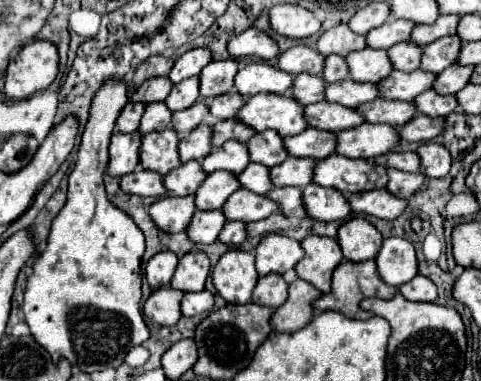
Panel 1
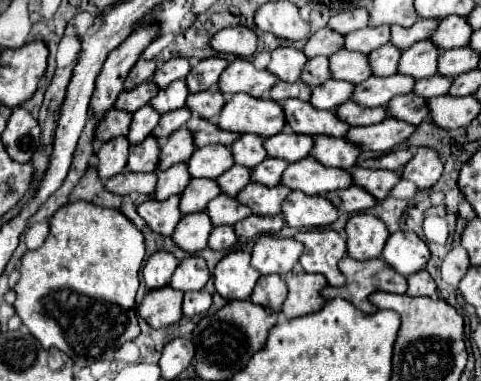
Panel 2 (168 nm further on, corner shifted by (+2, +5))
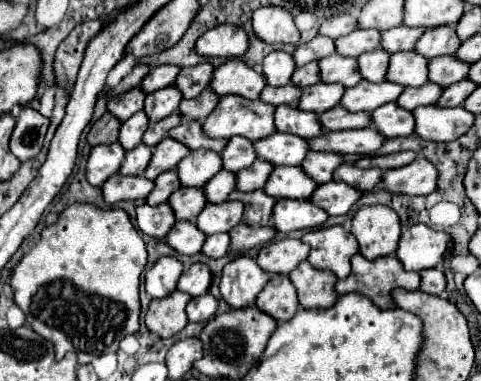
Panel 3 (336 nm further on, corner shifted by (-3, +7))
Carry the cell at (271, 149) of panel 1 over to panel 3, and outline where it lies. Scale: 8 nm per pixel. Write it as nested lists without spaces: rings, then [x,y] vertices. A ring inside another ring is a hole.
[[[231,137],[221,157],[223,157],[223,167],[227,171],[239,173],[241,169],[247,169],[253,165],[253,161],[257,159],[257,153],[255,153],[253,141],[247,141],[245,137]]]

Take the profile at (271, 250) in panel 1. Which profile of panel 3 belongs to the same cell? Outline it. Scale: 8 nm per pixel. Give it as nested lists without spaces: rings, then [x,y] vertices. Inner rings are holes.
[[[299,239],[271,241],[261,247],[257,255],[257,265],[267,273],[291,273],[309,255],[309,245]]]

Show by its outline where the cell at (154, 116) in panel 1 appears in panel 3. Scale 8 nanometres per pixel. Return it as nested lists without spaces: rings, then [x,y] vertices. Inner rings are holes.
[[[139,111],[133,117],[129,117],[127,121],[123,121],[121,133],[119,133],[119,143],[123,145],[123,149],[125,151],[135,149],[141,143],[147,127],[149,127],[149,117],[143,111]]]

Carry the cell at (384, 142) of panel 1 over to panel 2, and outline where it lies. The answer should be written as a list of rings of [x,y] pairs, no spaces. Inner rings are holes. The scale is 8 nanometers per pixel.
[[[314,139],[314,149],[310,151],[310,157],[320,165],[338,169],[352,167],[358,155],[358,147],[354,147],[354,143],[346,143],[346,139]]]

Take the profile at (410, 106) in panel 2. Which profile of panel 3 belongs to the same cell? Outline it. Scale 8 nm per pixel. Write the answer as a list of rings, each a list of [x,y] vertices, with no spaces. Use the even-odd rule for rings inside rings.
[[[395,101],[391,105],[383,105],[371,113],[371,119],[379,133],[383,133],[387,139],[403,137],[413,133],[415,129],[415,117],[411,111],[399,107]]]

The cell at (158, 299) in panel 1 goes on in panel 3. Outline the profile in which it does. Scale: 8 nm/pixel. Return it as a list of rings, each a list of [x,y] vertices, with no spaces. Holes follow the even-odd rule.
[[[179,289],[171,293],[171,297],[153,299],[145,313],[147,329],[151,333],[157,333],[163,339],[179,333],[187,325],[185,305],[189,303],[189,299],[191,297]]]

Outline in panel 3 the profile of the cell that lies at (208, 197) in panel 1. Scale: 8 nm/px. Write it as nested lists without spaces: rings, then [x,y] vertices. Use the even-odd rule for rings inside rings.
[[[179,187],[171,199],[169,205],[175,211],[177,219],[187,219],[187,221],[195,221],[197,215],[203,211],[203,205],[207,203],[203,189],[183,189]]]

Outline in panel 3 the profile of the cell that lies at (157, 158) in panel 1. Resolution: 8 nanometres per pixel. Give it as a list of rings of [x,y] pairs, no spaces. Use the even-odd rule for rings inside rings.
[[[143,143],[139,147],[127,151],[119,173],[123,173],[123,175],[143,175],[149,161],[151,161],[151,153],[153,153],[153,149],[149,145],[143,145]]]

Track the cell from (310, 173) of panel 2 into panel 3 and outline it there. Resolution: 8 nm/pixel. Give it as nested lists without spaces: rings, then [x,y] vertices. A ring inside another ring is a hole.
[[[279,167],[273,169],[265,191],[271,197],[289,197],[289,199],[309,199],[311,193],[317,189],[319,185],[315,181],[311,181],[311,177],[307,177],[307,173],[303,173],[301,167]]]

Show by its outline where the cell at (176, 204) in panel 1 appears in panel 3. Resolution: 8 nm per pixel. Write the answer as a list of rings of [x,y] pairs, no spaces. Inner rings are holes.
[[[167,201],[159,203],[155,207],[141,203],[137,207],[137,225],[143,233],[147,233],[155,239],[163,239],[175,225],[175,215],[171,213],[171,205]]]

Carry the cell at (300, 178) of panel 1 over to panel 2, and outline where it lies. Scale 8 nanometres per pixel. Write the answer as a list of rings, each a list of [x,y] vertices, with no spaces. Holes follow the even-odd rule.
[[[266,157],[258,167],[250,171],[250,183],[260,183],[266,187],[276,187],[278,179],[282,177],[282,171],[286,169],[288,163],[282,163],[282,159],[270,159]]]

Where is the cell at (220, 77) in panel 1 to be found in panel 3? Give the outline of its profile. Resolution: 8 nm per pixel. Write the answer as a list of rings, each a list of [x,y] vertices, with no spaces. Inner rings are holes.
[[[199,63],[195,67],[181,69],[181,73],[179,73],[177,81],[175,81],[175,87],[183,93],[185,99],[197,97],[203,89],[209,87],[213,71],[215,71],[215,67],[211,63]]]

